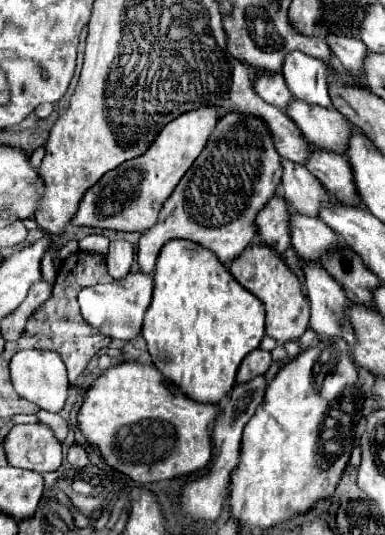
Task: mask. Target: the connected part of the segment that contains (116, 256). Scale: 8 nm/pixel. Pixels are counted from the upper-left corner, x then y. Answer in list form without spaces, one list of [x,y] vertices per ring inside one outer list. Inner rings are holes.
[[[118,240],[110,244],[110,252],[106,256],[106,264],[108,264],[108,272],[112,278],[122,278],[130,272],[132,266],[132,258],[134,258],[134,248],[130,242],[126,240]]]

